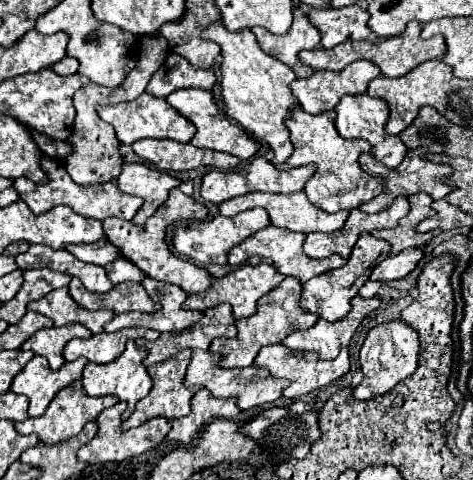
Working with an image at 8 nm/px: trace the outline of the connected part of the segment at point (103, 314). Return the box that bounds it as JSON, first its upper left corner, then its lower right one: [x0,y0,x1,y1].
[28,288,115,334]

